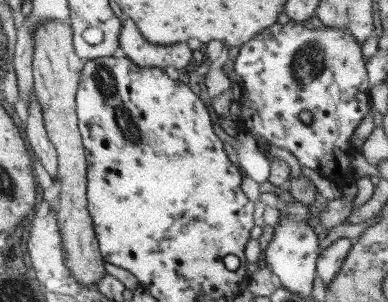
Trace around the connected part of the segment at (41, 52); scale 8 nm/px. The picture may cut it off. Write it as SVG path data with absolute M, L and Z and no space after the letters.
M49 19L43 21L42 24L39 23L32 30L32 41L32 90L41 109L47 138L56 152L56 173L60 191L55 205L55 215L62 250L64 250L64 266L69 269L70 275L76 282L90 286L101 280L105 274L105 268L94 235L92 220L86 207L85 153L75 112L75 96L84 60L74 53L72 30L66 20Z

